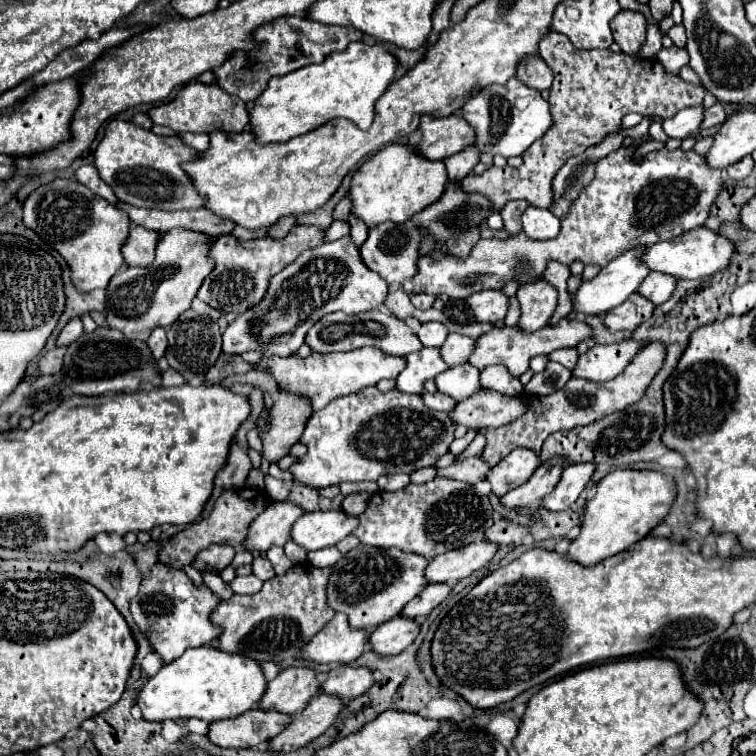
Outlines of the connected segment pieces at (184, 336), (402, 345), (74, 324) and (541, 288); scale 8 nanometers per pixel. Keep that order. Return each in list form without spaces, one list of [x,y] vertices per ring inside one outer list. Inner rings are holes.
[[[177,320],[169,330],[167,330],[169,346],[165,352],[165,358],[169,366],[181,374],[205,374],[219,358],[221,354],[221,334],[217,326],[209,320]]]
[[[371,310],[371,312],[361,312],[361,314],[351,314],[351,316],[347,316],[345,312],[333,312],[329,316],[323,316],[317,324],[313,324],[305,342],[317,354],[347,352],[347,350],[355,350],[363,346],[373,346],[391,356],[407,356],[409,352],[417,352],[423,348],[417,334],[403,320],[383,310]]]
[[[75,316],[75,318],[71,318],[65,326],[63,326],[63,330],[59,332],[59,336],[57,336],[57,346],[69,346],[73,340],[77,340],[77,336],[81,336],[83,334],[83,324],[81,324],[81,318],[79,316]]]
[[[539,280],[519,286],[517,300],[521,308],[517,328],[521,328],[523,332],[537,332],[547,326],[547,320],[557,304],[557,294],[553,292],[553,288],[549,288],[549,284],[543,284],[543,280]]]

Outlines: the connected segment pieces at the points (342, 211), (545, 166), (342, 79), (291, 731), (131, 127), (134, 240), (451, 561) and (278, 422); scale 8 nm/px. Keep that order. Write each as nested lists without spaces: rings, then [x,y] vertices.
[[[345,196],[337,206],[335,206],[335,212],[333,212],[333,220],[341,220],[341,222],[347,222],[347,216],[349,216],[349,210],[351,210],[351,200],[349,196]]]
[[[549,32],[541,38],[539,56],[555,76],[549,90],[551,128],[523,152],[523,164],[519,168],[491,166],[481,176],[467,174],[459,180],[463,192],[483,194],[491,202],[489,212],[501,212],[509,200],[527,200],[531,206],[547,208],[553,202],[551,180],[557,168],[569,156],[577,156],[577,152],[603,140],[609,132],[621,130],[621,118],[625,114],[637,112],[655,120],[673,118],[683,108],[701,106],[705,96],[703,86],[689,84],[681,76],[665,72],[659,60],[637,60],[623,52],[615,54],[609,48],[579,50],[559,32]]]
[[[353,42],[343,52],[327,54],[321,64],[309,64],[285,76],[273,76],[267,88],[253,100],[249,132],[255,136],[255,142],[269,144],[305,134],[331,118],[345,118],[359,128],[367,128],[373,122],[373,104],[393,82],[395,70],[397,60],[387,48]]]
[[[323,692],[313,696],[305,710],[295,714],[291,724],[287,724],[283,732],[267,742],[269,752],[293,752],[305,746],[313,738],[321,736],[329,728],[329,724],[335,722],[341,708],[343,702],[333,696],[325,696]]]
[[[111,120],[105,128],[105,136],[93,152],[95,168],[101,180],[113,188],[121,202],[139,208],[159,208],[159,210],[189,210],[201,208],[189,176],[181,172],[181,162],[193,160],[195,150],[185,146],[177,136],[157,136],[151,130],[143,130],[133,122]]]
[[[141,226],[131,228],[125,244],[121,246],[121,254],[129,266],[149,266],[155,258],[155,244],[159,234],[153,230],[145,230]]]
[[[489,542],[467,544],[465,548],[445,552],[441,556],[431,558],[431,562],[425,568],[425,578],[427,582],[433,582],[433,584],[435,582],[455,584],[461,578],[467,578],[473,572],[485,568],[495,556],[495,552],[497,552],[497,546]]]
[[[281,392],[269,412],[269,428],[261,434],[263,460],[273,464],[287,456],[289,448],[299,442],[303,426],[311,414],[313,412],[309,410],[309,400],[291,392]]]

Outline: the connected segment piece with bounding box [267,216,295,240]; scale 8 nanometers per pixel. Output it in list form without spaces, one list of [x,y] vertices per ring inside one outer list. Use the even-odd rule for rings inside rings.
[[[287,216],[285,220],[279,220],[273,228],[269,228],[267,237],[273,238],[273,240],[281,240],[293,226],[295,226],[295,218]]]

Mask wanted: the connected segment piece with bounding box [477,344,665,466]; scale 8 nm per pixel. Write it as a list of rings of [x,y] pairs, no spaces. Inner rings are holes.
[[[647,344],[635,354],[635,358],[627,364],[627,368],[613,380],[591,382],[583,378],[571,378],[561,390],[553,394],[547,394],[547,396],[525,394],[525,402],[529,404],[529,408],[523,416],[519,416],[517,420],[501,428],[479,428],[477,430],[487,440],[481,452],[481,458],[493,466],[497,464],[497,460],[501,460],[501,456],[507,456],[511,450],[519,446],[529,448],[535,454],[539,454],[541,444],[545,442],[549,434],[561,432],[561,430],[573,430],[577,426],[587,426],[595,420],[601,420],[613,412],[623,410],[625,406],[641,400],[641,396],[645,394],[645,388],[649,386],[649,380],[653,380],[653,376],[661,368],[663,358],[665,358],[665,348],[661,348],[661,344]]]

